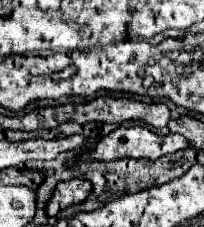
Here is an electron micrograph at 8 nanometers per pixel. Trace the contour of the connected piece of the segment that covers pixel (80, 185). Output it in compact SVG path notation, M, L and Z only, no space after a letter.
M71 179L71 181L63 181L55 187L49 203L47 203L47 211L51 207L59 207L59 209L65 209L65 207L71 207L71 205L77 205L81 201L85 201L91 193L91 183L85 181L85 179Z

